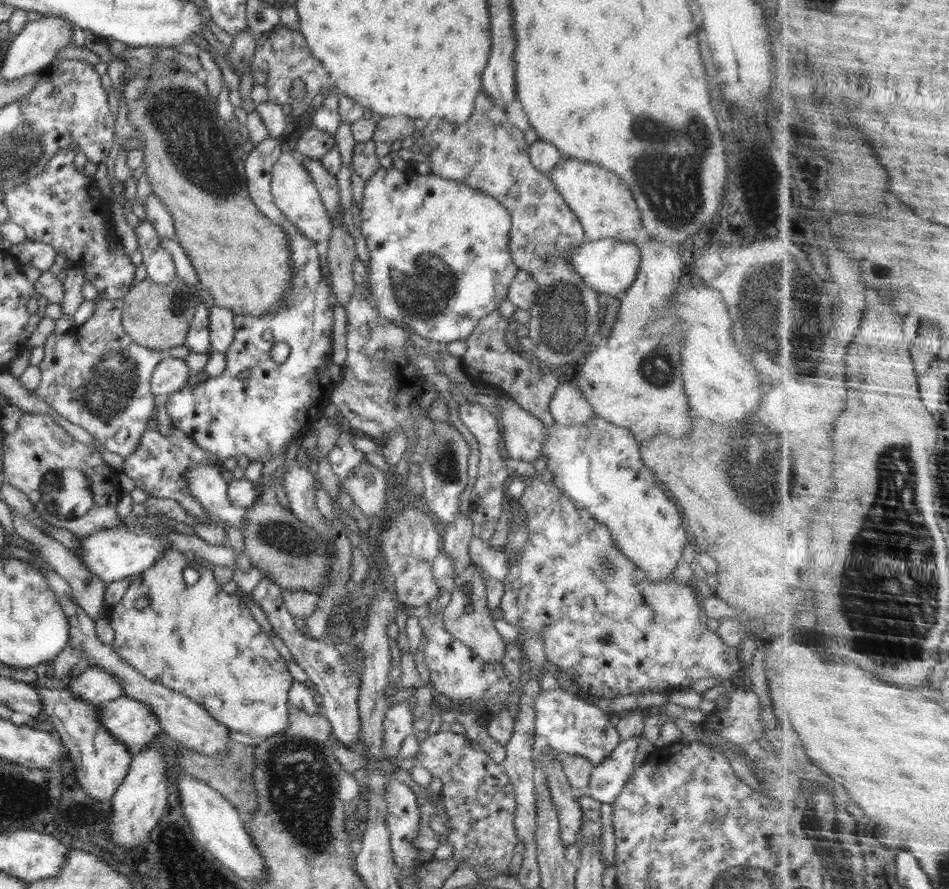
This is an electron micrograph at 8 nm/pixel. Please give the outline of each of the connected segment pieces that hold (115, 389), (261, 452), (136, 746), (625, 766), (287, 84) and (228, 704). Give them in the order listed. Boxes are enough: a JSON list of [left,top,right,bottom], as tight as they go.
[[33,297,162,458],[163,136,335,466],[99,695,162,755],[588,734,642,804],[247,23,331,124],[107,548,294,739]]

